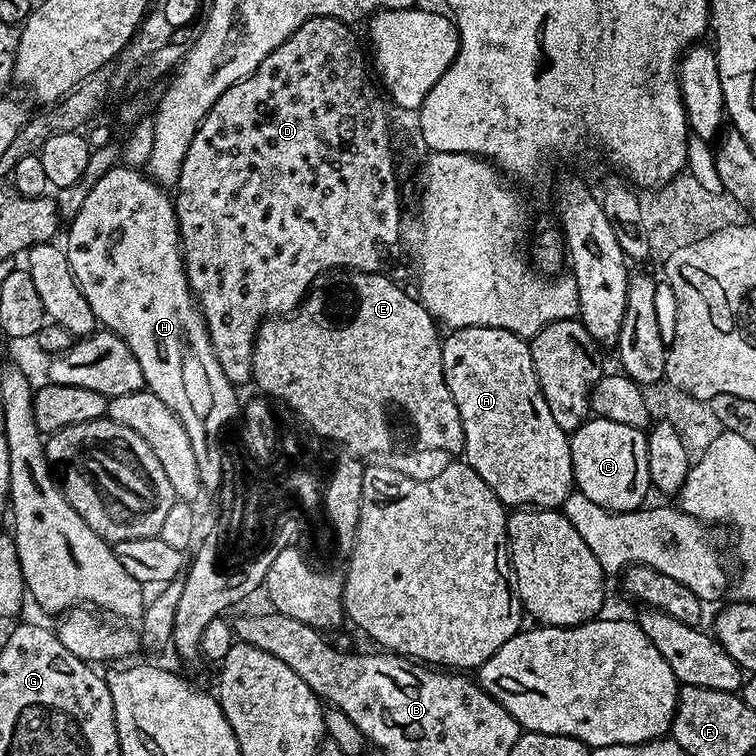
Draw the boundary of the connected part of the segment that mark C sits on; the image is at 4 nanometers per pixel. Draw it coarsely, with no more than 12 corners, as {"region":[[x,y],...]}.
{"region":[[589,418],[570,436],[572,478],[607,512],[650,493],[641,429]]}

